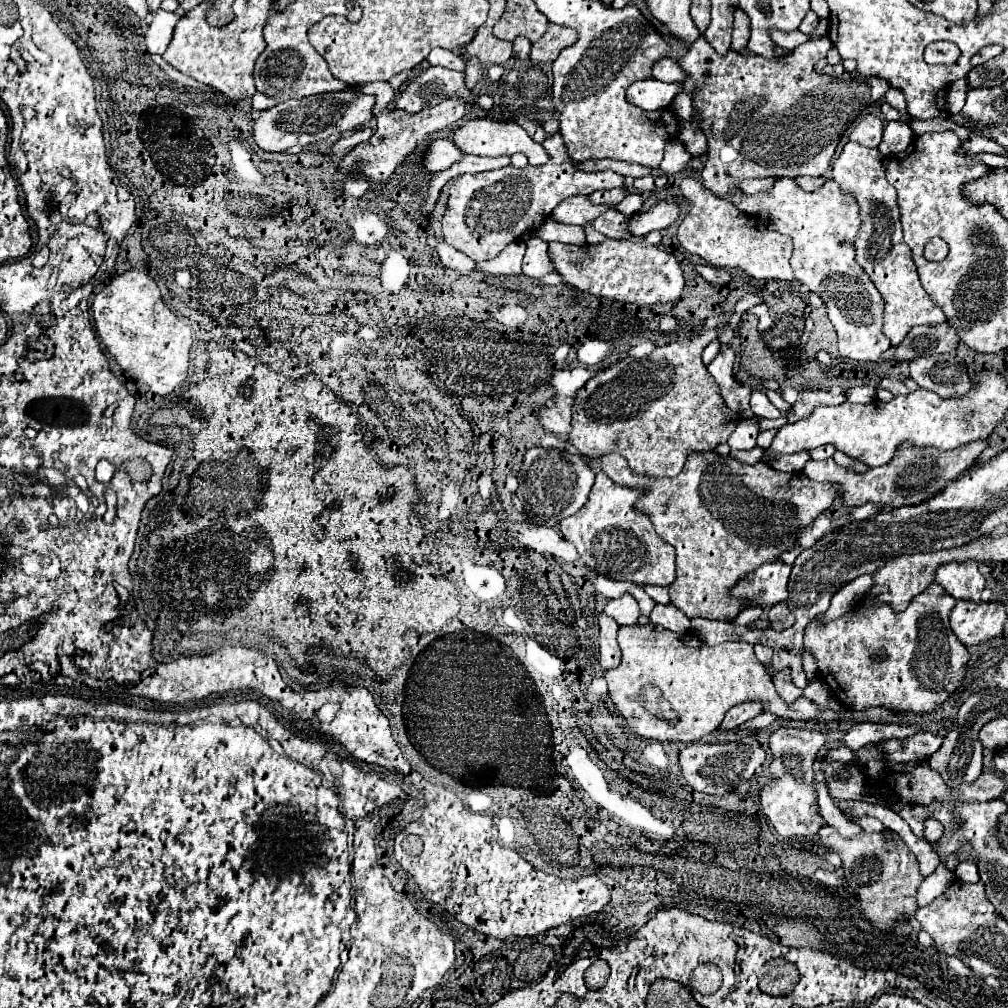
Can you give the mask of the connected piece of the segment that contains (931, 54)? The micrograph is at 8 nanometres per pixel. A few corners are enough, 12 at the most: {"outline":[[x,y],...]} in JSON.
{"outline":[[950,41],[926,46],[928,64],[950,65],[959,56],[959,48]]}

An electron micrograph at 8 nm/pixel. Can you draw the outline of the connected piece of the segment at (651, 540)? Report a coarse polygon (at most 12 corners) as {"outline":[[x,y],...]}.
{"outline":[[596,474],[560,522],[612,580],[670,586],[674,548],[636,508],[640,490]]}

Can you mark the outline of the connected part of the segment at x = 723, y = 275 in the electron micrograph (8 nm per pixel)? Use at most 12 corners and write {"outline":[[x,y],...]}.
{"outline":[[696,266],[710,284],[728,284],[730,274],[714,266]]}

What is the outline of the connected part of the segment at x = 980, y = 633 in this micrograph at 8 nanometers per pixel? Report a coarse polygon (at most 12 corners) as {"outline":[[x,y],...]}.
{"outline":[[958,600],[950,628],[964,646],[992,640],[1004,628],[998,602]]}

